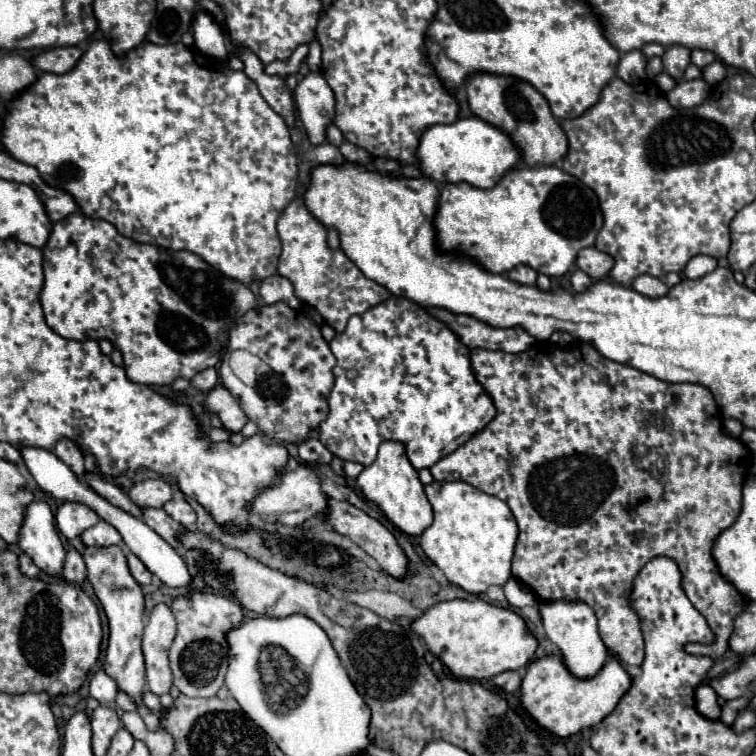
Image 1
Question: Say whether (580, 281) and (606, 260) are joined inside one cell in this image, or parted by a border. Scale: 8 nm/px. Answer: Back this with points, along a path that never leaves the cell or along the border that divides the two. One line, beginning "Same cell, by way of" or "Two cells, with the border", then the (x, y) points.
Two cells, with the border (574, 268), (581, 269), (582, 271), (584, 271), (584, 273), (587, 273), (593, 279), (593, 282)

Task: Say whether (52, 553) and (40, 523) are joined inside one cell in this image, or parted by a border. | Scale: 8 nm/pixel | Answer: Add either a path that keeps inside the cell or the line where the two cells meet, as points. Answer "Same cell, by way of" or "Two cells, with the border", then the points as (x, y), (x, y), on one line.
Same cell, by way of (48, 555)

